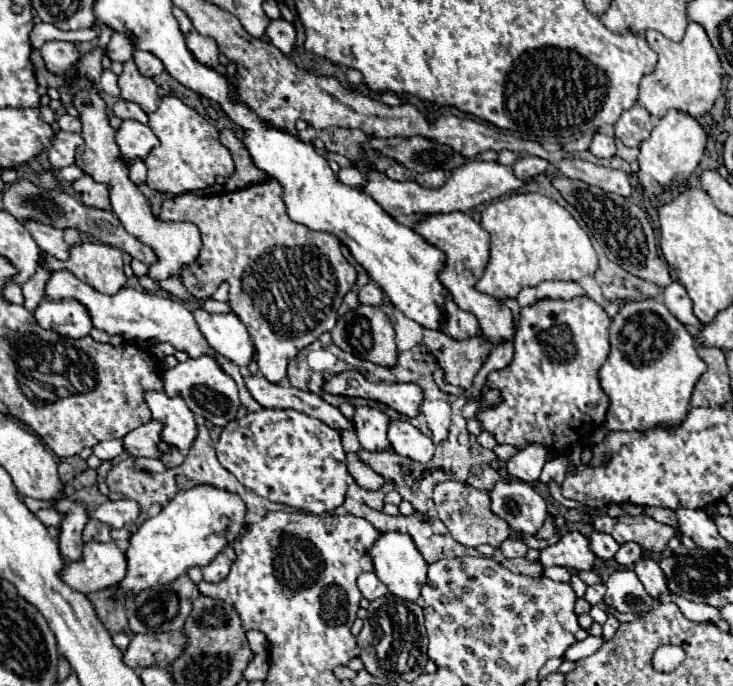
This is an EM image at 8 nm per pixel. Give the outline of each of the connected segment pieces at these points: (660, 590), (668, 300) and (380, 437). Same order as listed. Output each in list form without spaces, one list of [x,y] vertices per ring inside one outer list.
[[[641,558],[635,562],[635,568],[633,568],[639,576],[639,580],[643,582],[643,586],[647,588],[649,596],[651,598],[661,598],[661,596],[667,596],[671,594],[669,588],[667,588],[667,580],[665,580],[665,574],[661,570],[661,566],[651,560],[651,558]]]
[[[673,280],[667,288],[663,288],[663,304],[667,306],[667,310],[681,322],[693,328],[701,328],[703,324],[695,318],[693,310],[691,310],[691,300],[683,288],[681,282]]]
[[[369,406],[357,408],[355,434],[365,450],[369,452],[387,450],[391,446],[387,438],[387,428],[389,428],[389,416],[385,412],[381,412],[379,408],[369,408]]]

